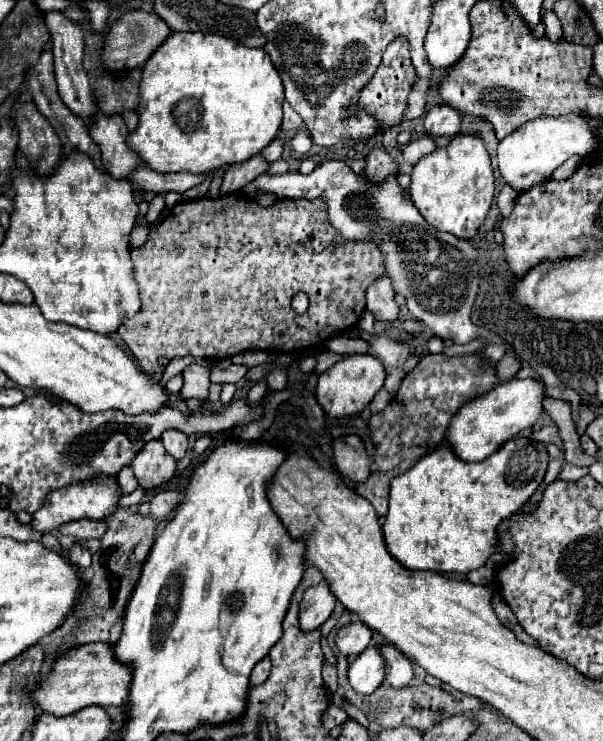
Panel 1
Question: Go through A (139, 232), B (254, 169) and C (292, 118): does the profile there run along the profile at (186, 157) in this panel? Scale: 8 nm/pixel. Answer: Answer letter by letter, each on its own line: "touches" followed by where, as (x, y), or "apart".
A: apart
B: touches (243, 160)
C: touches (282, 114)

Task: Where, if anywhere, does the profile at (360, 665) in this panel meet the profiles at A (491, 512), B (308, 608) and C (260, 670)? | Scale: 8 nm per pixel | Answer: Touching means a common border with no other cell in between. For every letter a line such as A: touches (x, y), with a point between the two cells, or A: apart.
A: apart
B: apart
C: apart

